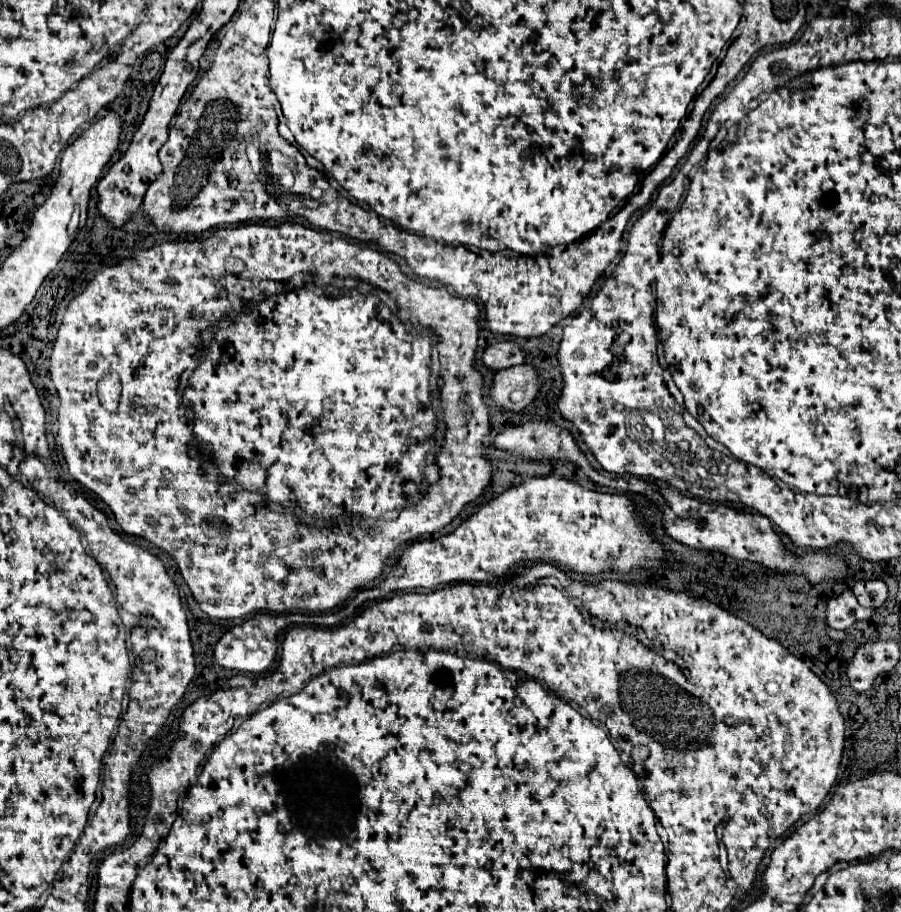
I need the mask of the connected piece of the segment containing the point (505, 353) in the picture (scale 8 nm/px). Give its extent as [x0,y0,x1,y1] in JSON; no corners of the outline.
[482,342,524,370]

